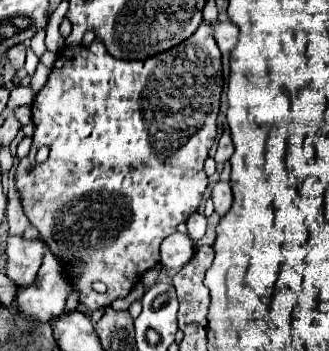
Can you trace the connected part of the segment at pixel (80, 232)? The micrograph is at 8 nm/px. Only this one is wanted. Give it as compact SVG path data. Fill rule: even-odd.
M201 23L199 29L179 45L157 53L153 57L147 57L143 61L127 61L127 59L113 59L109 51L105 49L105 43L97 37L91 45L65 45L61 51L57 51L57 61L51 69L51 75L45 83L45 87L35 95L33 101L33 123L35 123L35 135L33 135L33 147L27 157L23 157L17 165L17 189L21 193L23 209L29 221L39 229L43 241L51 247L53 253L59 255L65 263L71 265L73 275L73 287L81 291L79 301L83 301L87 307L107 307L113 299L125 297L135 283L141 281L141 275L149 269L153 269L159 263L159 245L165 237L177 231L179 223L185 223L189 215L193 215L203 199L205 187L207 187L207 175L203 171L203 163L209 155L209 149L213 145L213 139L217 135L217 115L219 115L219 99L223 91L223 65L221 65L221 51L217 47L217 41L213 39L213 23ZM49 147L49 159L45 163L37 163L35 155L37 149ZM95 283L103 283L105 291L99 293L95 289Z

